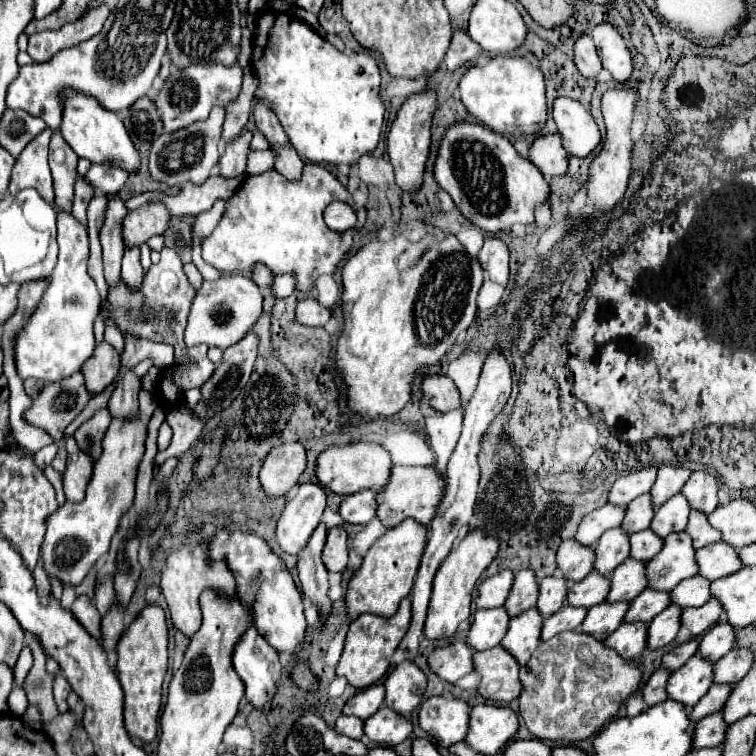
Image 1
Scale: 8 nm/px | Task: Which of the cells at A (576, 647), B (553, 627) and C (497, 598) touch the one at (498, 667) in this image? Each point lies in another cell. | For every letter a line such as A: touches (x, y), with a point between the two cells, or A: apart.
A: touches (520, 681)
B: apart
C: apart

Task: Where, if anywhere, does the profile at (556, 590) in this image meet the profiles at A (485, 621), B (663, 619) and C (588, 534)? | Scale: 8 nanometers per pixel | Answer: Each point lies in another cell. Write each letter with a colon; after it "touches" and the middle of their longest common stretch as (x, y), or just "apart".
A: apart
B: apart
C: apart

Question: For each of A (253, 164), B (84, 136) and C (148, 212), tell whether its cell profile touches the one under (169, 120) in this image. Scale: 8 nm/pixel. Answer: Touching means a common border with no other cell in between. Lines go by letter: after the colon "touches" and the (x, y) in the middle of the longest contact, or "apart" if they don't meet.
A: apart
B: apart
C: apart

